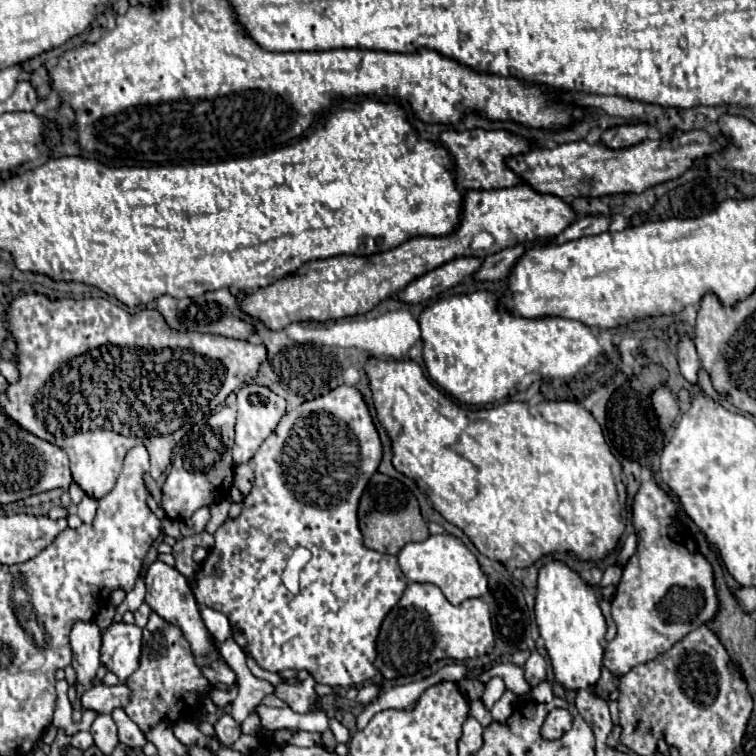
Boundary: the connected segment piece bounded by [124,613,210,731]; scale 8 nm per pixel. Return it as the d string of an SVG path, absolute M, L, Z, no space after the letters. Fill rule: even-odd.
M152 613L148 625L144 627L140 667L128 677L126 685L132 691L132 701L124 711L142 731L148 731L166 717L172 721L180 717L189 717L189 711L194 713L200 707L198 693L210 687L208 679L194 663L190 645L184 639L182 631L176 625L164 621L158 613Z

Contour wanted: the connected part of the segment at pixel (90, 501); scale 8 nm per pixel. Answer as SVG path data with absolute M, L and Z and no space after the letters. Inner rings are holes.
M84 495L82 501L78 503L78 511L76 511L76 515L78 515L84 523L92 523L92 521L94 521L94 515L96 515L96 505L98 505L98 501L96 501L94 497Z

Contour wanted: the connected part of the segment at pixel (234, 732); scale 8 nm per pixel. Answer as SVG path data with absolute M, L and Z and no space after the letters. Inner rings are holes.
M224 715L216 725L216 735L220 739L220 743L224 743L226 747L230 747L234 741L238 741L240 737L240 725L230 717L230 715Z

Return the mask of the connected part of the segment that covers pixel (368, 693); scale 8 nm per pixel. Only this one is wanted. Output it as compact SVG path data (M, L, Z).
M370 684L366 685L366 687L362 687L362 689L358 691L358 697L356 697L356 701L358 701L358 703L362 703L362 705L368 705L368 703L376 701L376 697L378 697L380 689L382 689L382 687L377 684Z

